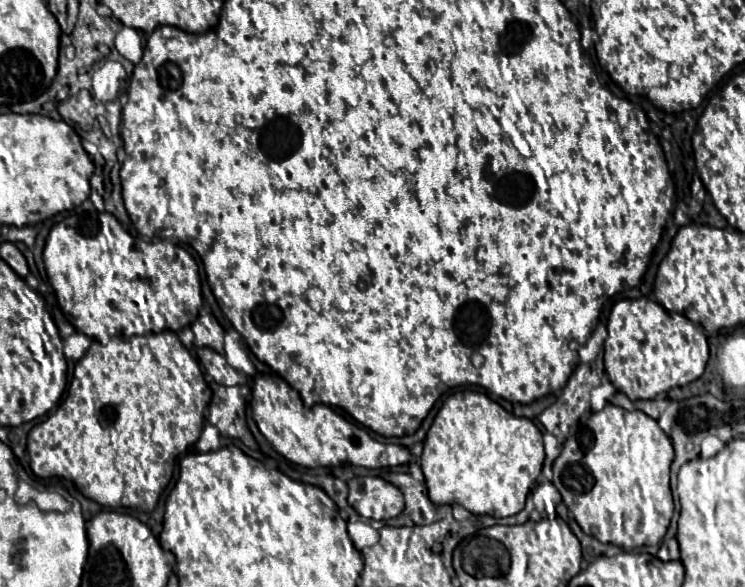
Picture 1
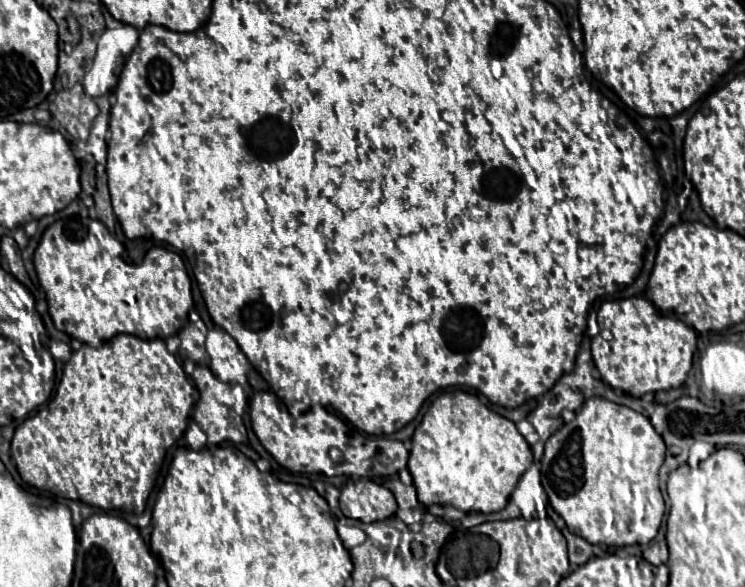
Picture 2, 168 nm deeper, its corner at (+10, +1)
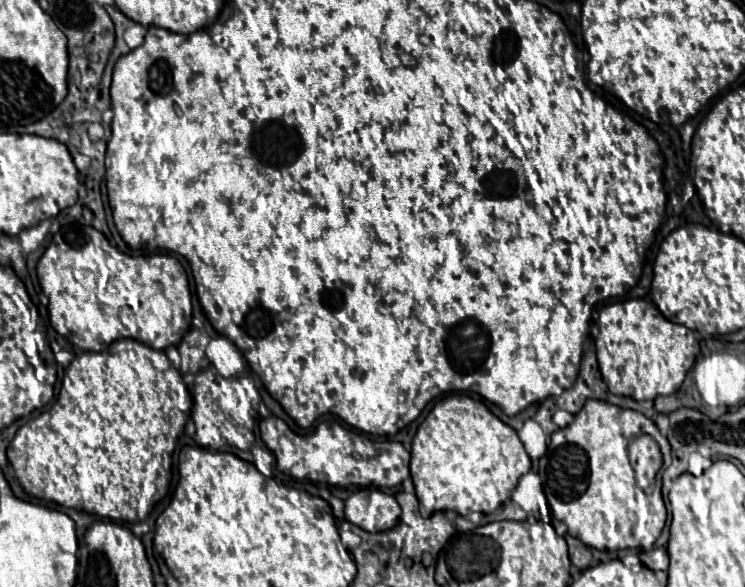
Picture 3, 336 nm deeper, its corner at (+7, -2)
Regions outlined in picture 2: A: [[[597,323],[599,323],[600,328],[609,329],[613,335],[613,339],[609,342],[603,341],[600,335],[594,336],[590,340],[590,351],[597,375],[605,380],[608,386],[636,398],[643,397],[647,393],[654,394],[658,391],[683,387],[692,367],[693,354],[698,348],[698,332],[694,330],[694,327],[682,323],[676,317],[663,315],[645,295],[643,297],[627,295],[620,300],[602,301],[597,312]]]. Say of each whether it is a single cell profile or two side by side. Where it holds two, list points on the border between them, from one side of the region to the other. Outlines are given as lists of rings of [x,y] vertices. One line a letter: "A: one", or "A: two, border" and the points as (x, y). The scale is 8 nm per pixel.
A: one

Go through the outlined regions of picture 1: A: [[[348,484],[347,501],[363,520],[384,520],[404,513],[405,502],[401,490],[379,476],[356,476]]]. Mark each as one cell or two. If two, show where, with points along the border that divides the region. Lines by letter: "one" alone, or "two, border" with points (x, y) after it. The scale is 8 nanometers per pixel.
A: one

